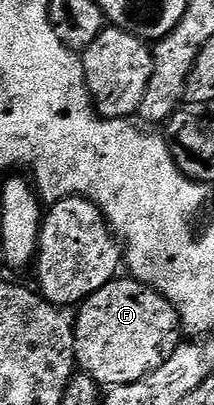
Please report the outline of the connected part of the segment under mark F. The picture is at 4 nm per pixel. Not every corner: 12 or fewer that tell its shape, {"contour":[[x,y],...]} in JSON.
{"contour":[[131,276],[74,314],[77,367],[142,380],[182,341],[178,312]]}

